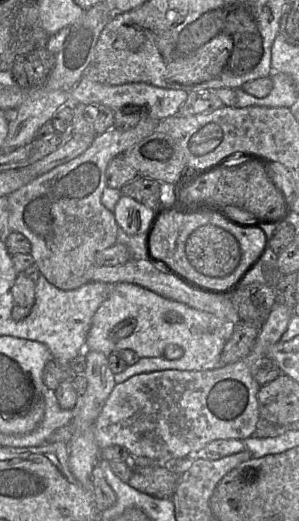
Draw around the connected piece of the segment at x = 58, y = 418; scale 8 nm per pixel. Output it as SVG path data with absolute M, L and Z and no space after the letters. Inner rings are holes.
M46 390L45 411L42 422L31 433L31 436L39 437L39 442L48 443L48 439L59 428L67 426L73 419L72 410L64 410L59 406L53 390Z

